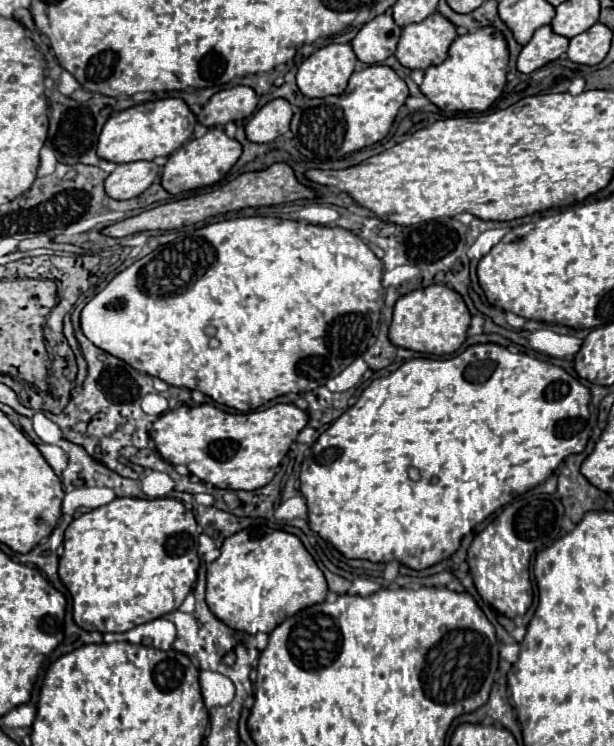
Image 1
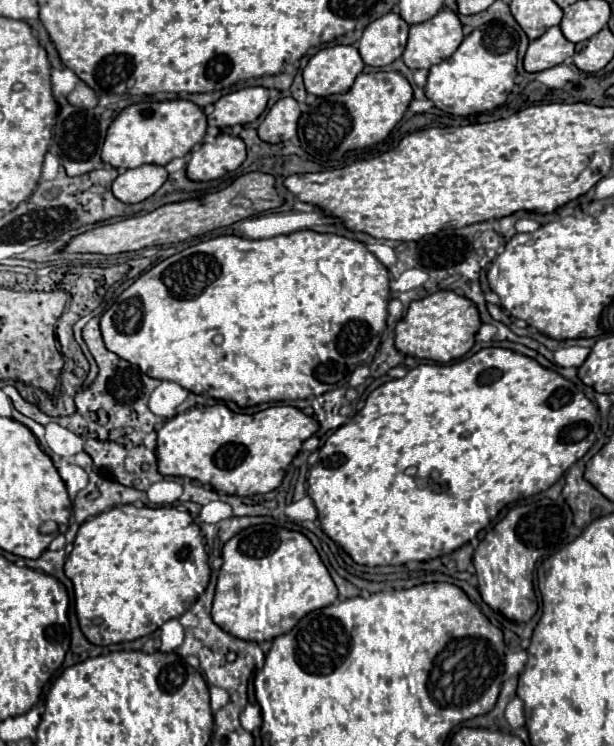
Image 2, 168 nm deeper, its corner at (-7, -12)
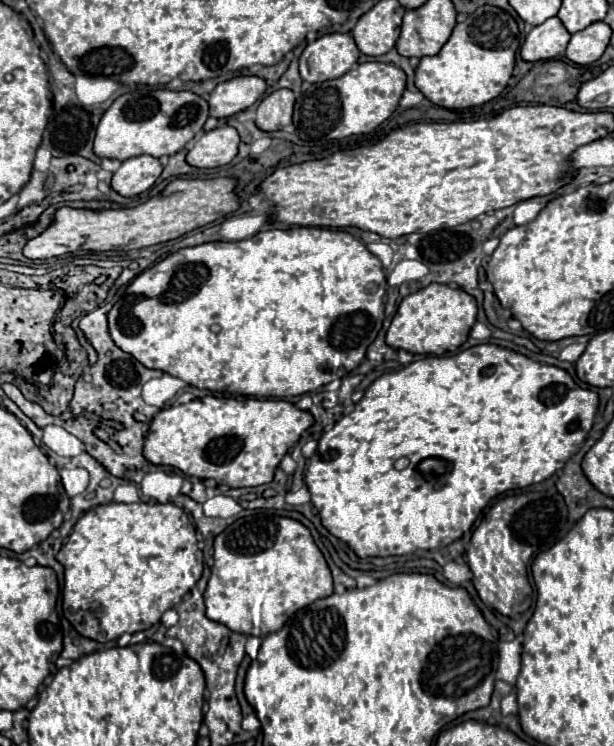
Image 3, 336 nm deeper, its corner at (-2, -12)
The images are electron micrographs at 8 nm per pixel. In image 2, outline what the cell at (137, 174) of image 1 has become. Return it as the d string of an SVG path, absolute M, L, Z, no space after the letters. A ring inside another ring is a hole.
M143 164L119 174L113 182L113 194L125 204L137 204L153 196L167 180L167 170L157 164Z

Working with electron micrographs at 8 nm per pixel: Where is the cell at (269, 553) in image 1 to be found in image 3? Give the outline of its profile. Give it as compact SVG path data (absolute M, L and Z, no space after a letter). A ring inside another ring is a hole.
M244 510L242 514L246 516L234 520L222 534L214 538L214 566L208 588L204 592L206 616L228 626L234 632L264 638L266 634L278 632L298 610L306 608L314 600L328 598L334 592L332 574L306 526L292 518L282 518L266 510Z

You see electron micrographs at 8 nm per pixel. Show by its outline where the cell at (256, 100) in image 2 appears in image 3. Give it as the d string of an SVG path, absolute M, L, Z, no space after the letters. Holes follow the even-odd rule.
M238 76L228 82L222 82L208 96L210 116L212 118L230 118L262 98L266 92L266 82L258 76Z

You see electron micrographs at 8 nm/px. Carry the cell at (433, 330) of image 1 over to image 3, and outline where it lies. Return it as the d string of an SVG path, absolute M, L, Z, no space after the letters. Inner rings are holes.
M430 284L410 296L406 296L386 334L386 344L396 350L406 350L410 354L432 354L444 356L454 354L466 342L470 328L476 322L476 300L460 288L450 288L446 284Z

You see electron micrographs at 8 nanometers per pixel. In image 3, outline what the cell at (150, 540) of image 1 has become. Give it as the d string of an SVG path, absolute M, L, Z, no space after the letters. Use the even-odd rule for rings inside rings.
M110 502L110 504L100 504L92 510L88 510L76 524L72 534L68 536L68 542L62 546L62 550L58 552L56 560L64 566L64 590L62 590L62 612L66 616L66 620L74 626L74 630L78 634L82 634L84 638L96 640L96 642L110 642L120 638L122 634L136 634L136 632L144 632L150 626L158 624L162 614L174 606L178 606L184 598L186 592L190 592L196 582L202 576L202 550L198 548L198 540L196 540L196 528L190 522L188 514L174 506L174 504L152 504L152 502L136 502L136 504L118 504L118 502Z

